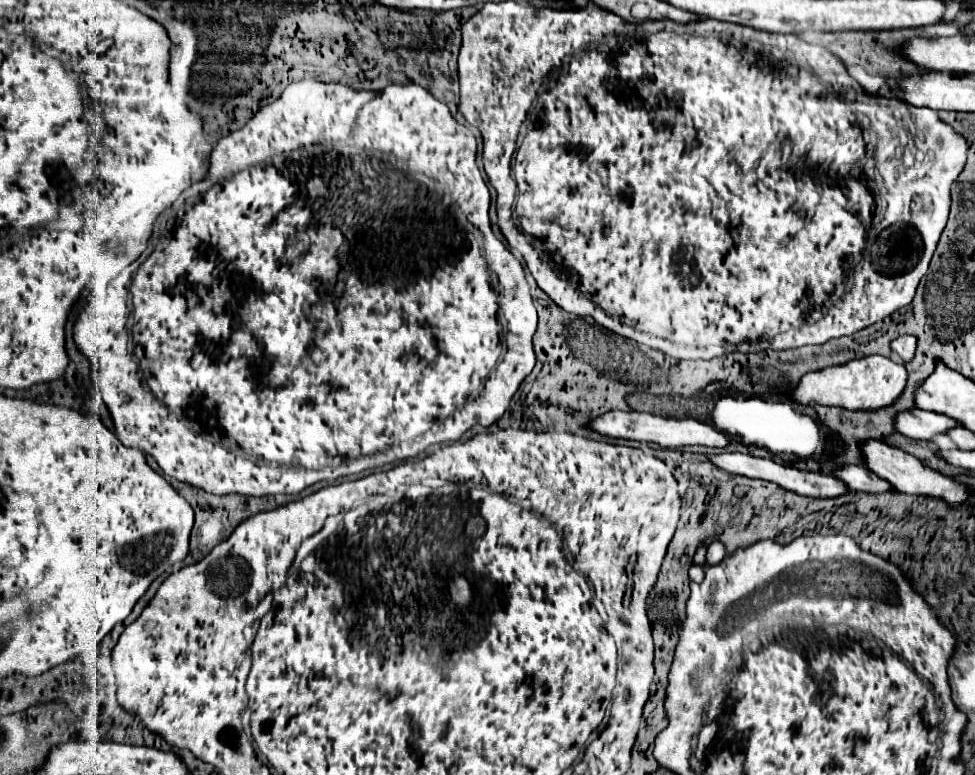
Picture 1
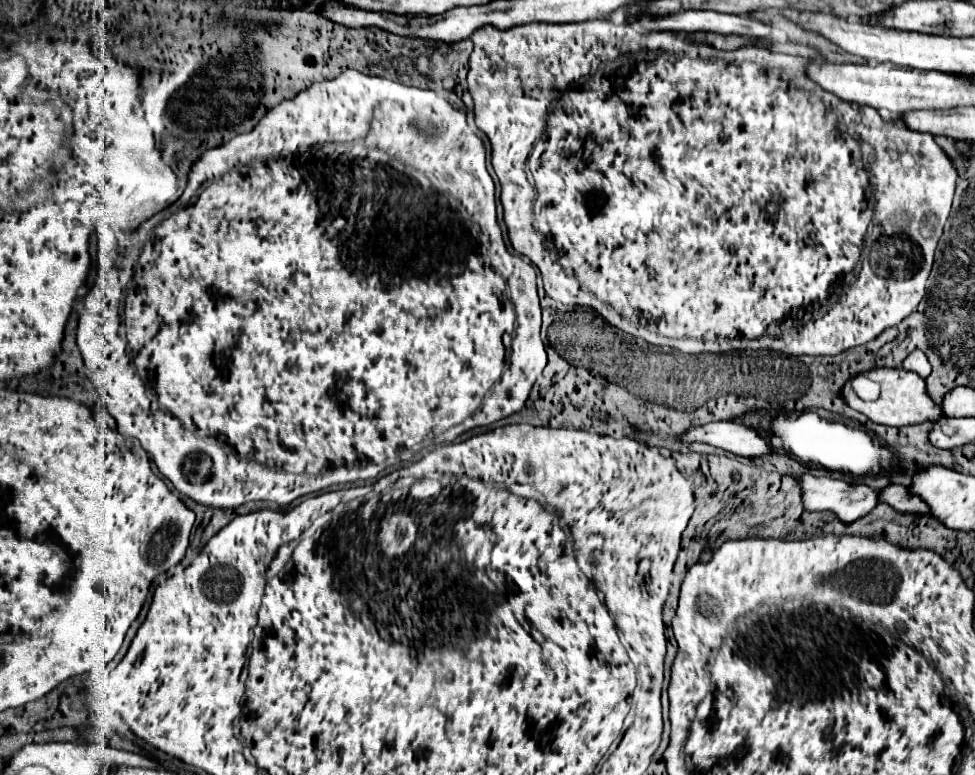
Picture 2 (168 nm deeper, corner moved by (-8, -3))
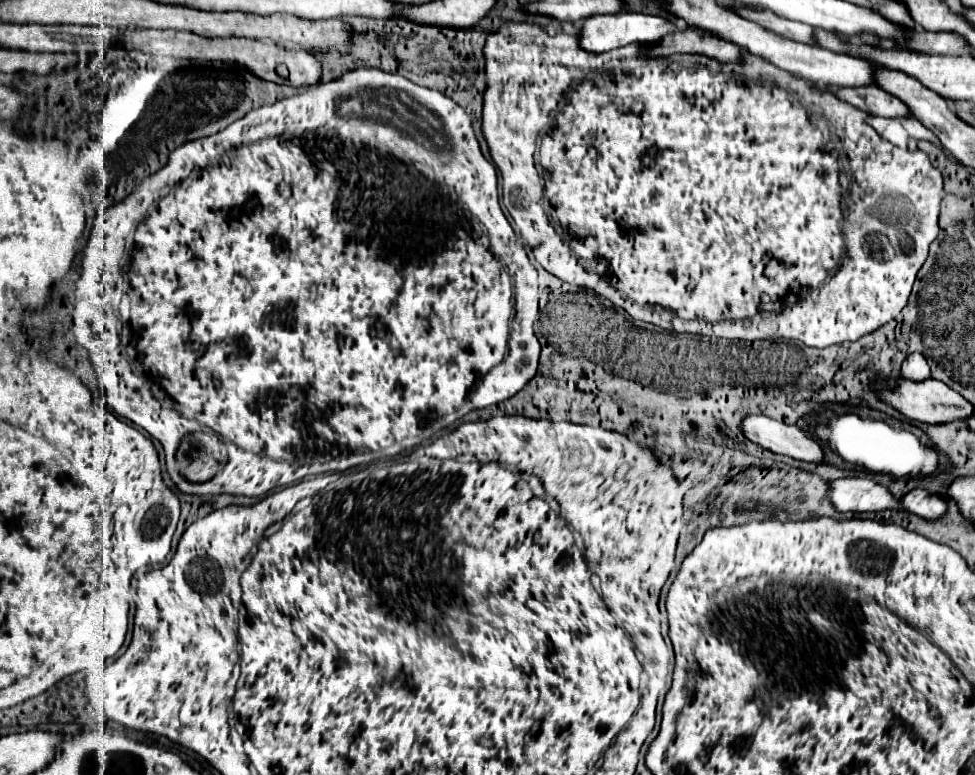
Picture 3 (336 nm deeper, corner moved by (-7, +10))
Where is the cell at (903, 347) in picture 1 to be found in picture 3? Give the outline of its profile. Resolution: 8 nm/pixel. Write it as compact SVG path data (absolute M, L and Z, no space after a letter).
M919 352L909 354L909 356L903 360L901 374L903 374L905 378L913 378L913 380L925 380L925 378L929 378L929 364L927 364L925 356L919 354Z

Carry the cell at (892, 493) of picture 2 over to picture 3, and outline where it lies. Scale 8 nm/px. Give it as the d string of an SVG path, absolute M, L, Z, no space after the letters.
M923 488L909 490L907 494L903 494L903 498L899 502L903 504L905 510L909 510L921 518L929 518L929 520L943 516L943 512L947 510L947 502L941 496L935 496Z

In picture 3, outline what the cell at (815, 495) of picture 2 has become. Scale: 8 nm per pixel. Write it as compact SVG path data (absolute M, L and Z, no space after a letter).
M837 478L837 480L829 482L829 496L831 496L831 502L837 512L849 512L849 510L851 512L881 512L887 508L903 510L899 500L895 500L885 486L881 486L869 478Z

